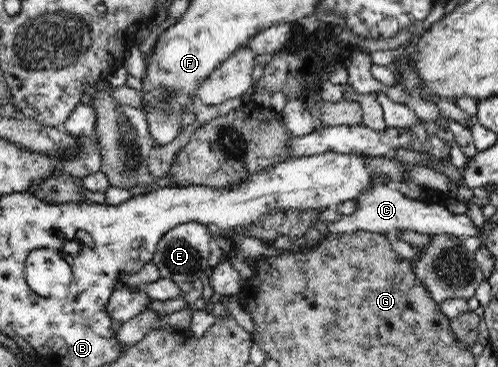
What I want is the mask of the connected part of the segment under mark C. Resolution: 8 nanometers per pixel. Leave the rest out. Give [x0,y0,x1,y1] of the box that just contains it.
[323,185,481,240]

